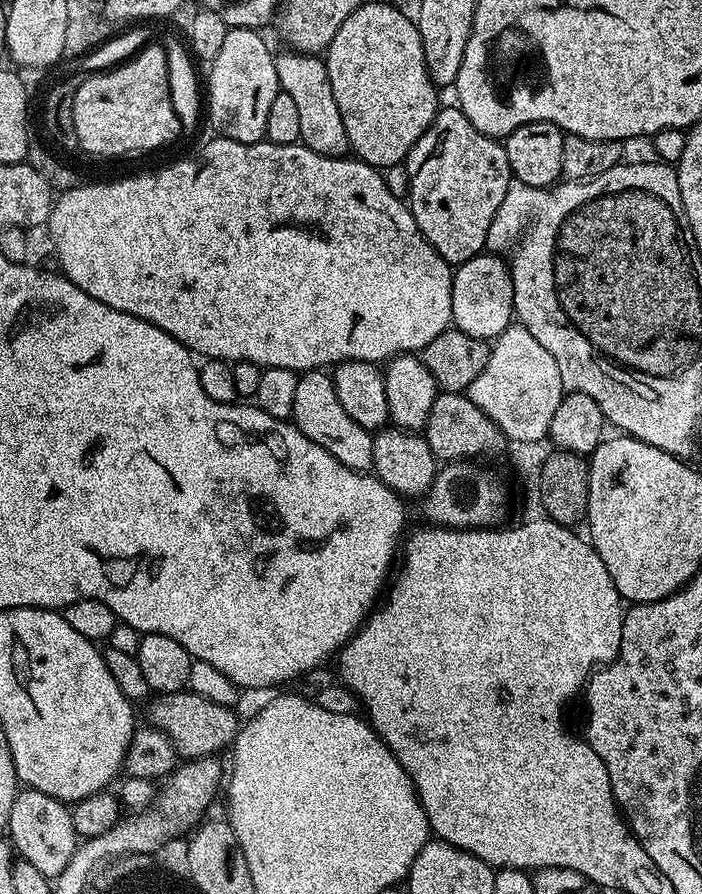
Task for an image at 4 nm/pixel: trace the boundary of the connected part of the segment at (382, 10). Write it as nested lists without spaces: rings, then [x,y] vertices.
[[[366,2],[362,6],[358,6],[358,10],[354,10],[354,14],[350,14],[350,18],[346,18],[346,22],[342,22],[342,26],[338,26],[338,34],[334,34],[334,38],[328,44],[323,61],[330,78],[330,90],[334,90],[334,102],[338,102],[338,114],[342,114],[342,126],[346,126],[349,149],[372,168],[389,170],[388,168],[394,167],[395,164],[403,165],[407,161],[409,150],[416,145],[418,138],[422,138],[422,134],[426,134],[426,130],[434,122],[437,112],[442,107],[442,101],[436,97],[437,85],[433,84],[430,74],[426,70],[422,38],[420,37],[420,31],[416,29],[415,19],[409,13],[407,16],[406,13],[399,12],[392,4]]]

